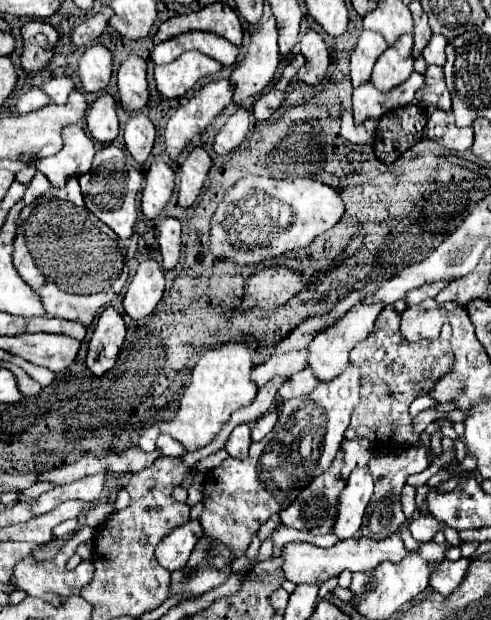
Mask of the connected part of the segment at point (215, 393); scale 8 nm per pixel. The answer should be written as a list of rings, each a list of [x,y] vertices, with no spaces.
[[[223,343],[219,347],[213,347],[199,355],[199,361],[195,363],[191,371],[191,383],[185,387],[179,411],[173,421],[165,423],[161,429],[163,433],[177,439],[187,451],[199,449],[207,445],[215,433],[219,433],[221,425],[229,419],[229,415],[249,405],[255,399],[257,387],[251,379],[253,373],[253,351],[247,343]]]

